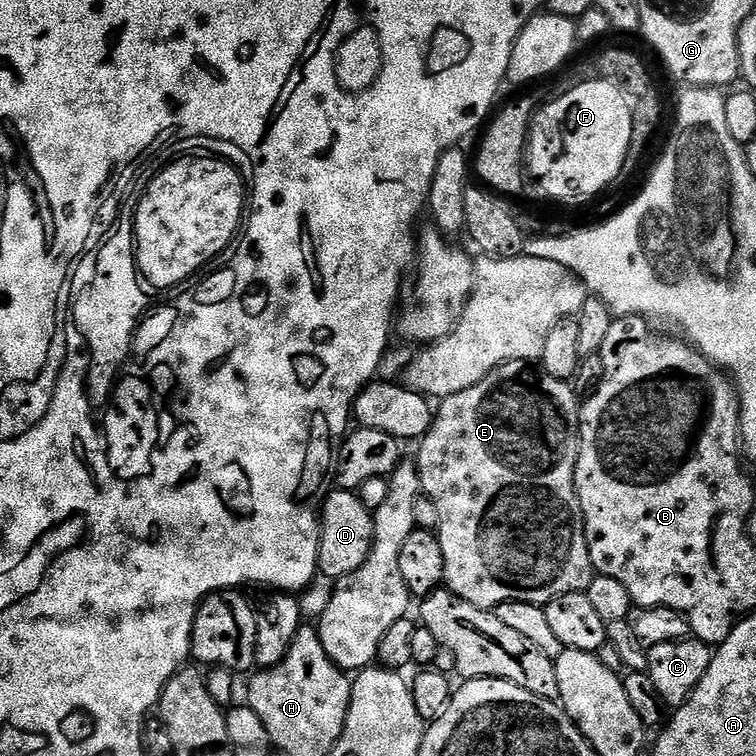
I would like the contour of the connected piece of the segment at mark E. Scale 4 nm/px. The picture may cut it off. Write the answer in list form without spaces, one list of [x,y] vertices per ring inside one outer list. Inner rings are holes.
[[[515,360],[509,364],[503,364],[494,369],[490,374],[486,374],[486,378],[482,378],[482,382],[478,382],[474,386],[470,386],[470,390],[462,390],[462,394],[454,394],[450,398],[439,401],[438,407],[435,409],[432,425],[430,430],[419,441],[420,453],[414,456],[416,465],[416,473],[420,475],[420,491],[425,497],[432,499],[432,504],[436,507],[436,512],[440,515],[440,528],[438,527],[438,535],[440,545],[442,546],[442,558],[444,559],[444,584],[449,592],[453,592],[458,598],[462,598],[466,602],[470,602],[479,608],[495,610],[499,604],[506,602],[530,602],[531,604],[539,604],[541,606],[549,604],[554,598],[558,598],[562,594],[574,594],[575,592],[587,592],[594,569],[590,562],[590,550],[586,542],[586,534],[584,533],[584,515],[582,514],[582,506],[578,502],[578,494],[576,493],[576,463],[578,462],[578,450],[580,449],[580,410],[581,401],[576,401],[576,392],[572,389],[573,385],[566,380],[558,378],[550,378],[550,374],[546,374],[543,367],[537,366],[535,363],[527,360]]]

